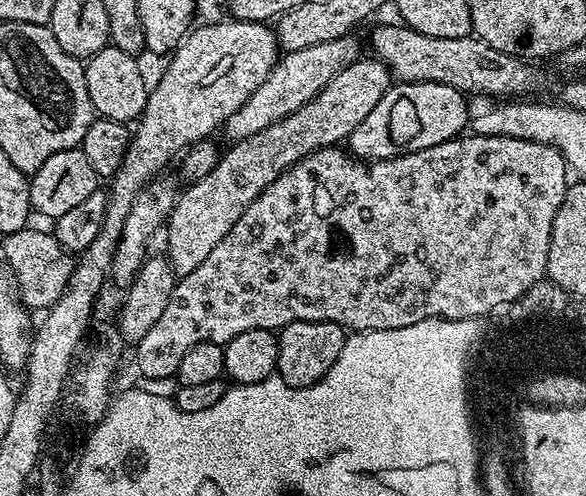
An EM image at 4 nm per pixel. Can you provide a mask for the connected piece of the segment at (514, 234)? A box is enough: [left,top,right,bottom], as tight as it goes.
[136,135,568,381]

